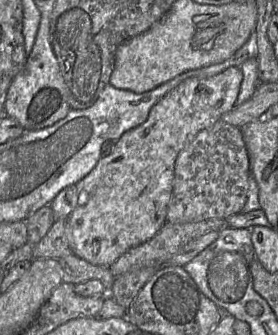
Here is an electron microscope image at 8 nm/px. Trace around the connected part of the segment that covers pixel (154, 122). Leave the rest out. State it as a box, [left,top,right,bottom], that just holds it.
[67,67,242,267]

